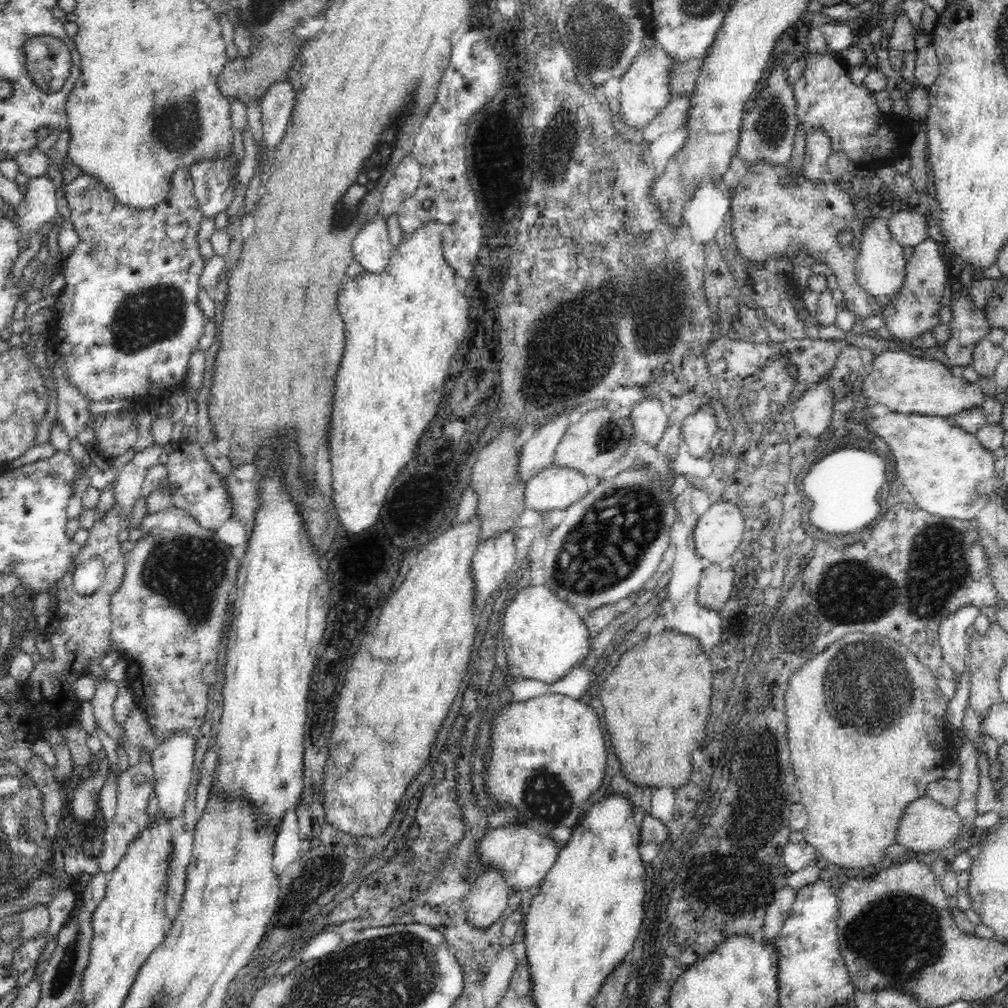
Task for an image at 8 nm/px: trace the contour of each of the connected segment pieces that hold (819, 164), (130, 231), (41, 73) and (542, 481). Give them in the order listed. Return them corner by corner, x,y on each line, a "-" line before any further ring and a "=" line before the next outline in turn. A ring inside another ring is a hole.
812,128
805,136
804,178
817,182
827,173
827,161
832,154
830,137
821,128
=
188,167
176,170
171,190
163,201
150,209
134,209
114,199
100,180
81,175
64,186
71,211
69,220
80,242
60,263
66,284
58,292
51,309
49,344
65,362
69,381
89,401
144,400
156,402
172,390
183,388
188,359
207,323
198,306
198,280
204,268
200,256
198,230
204,220
=
34,35
24,44
25,67
40,90
53,93
64,88
72,57
67,44
52,35
=
552,464
525,484
525,508
538,512
564,510
588,493
590,481
577,470

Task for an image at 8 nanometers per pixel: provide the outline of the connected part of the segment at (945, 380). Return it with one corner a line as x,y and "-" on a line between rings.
889,350
876,356
871,365
873,371
862,378
862,393
875,403
888,406
894,413
950,419
962,410
979,406
985,398
978,383
952,375
949,364
937,355
918,357
904,351

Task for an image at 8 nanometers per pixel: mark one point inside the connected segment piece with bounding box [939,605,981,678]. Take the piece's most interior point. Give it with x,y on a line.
952,632

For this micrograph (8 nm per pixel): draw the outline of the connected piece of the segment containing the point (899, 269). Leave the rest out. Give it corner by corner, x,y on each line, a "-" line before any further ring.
874,218
862,234
862,243
856,260
855,273
858,284
873,298
878,306
891,305
890,300
902,288
906,278
906,258
903,247
888,232
886,218

